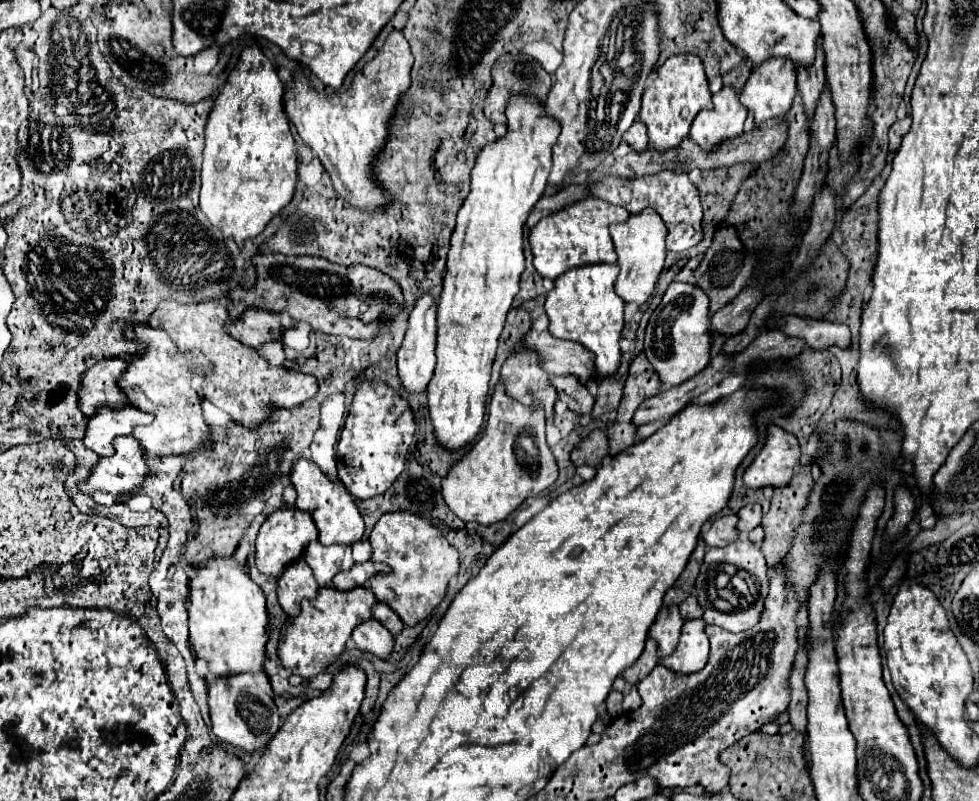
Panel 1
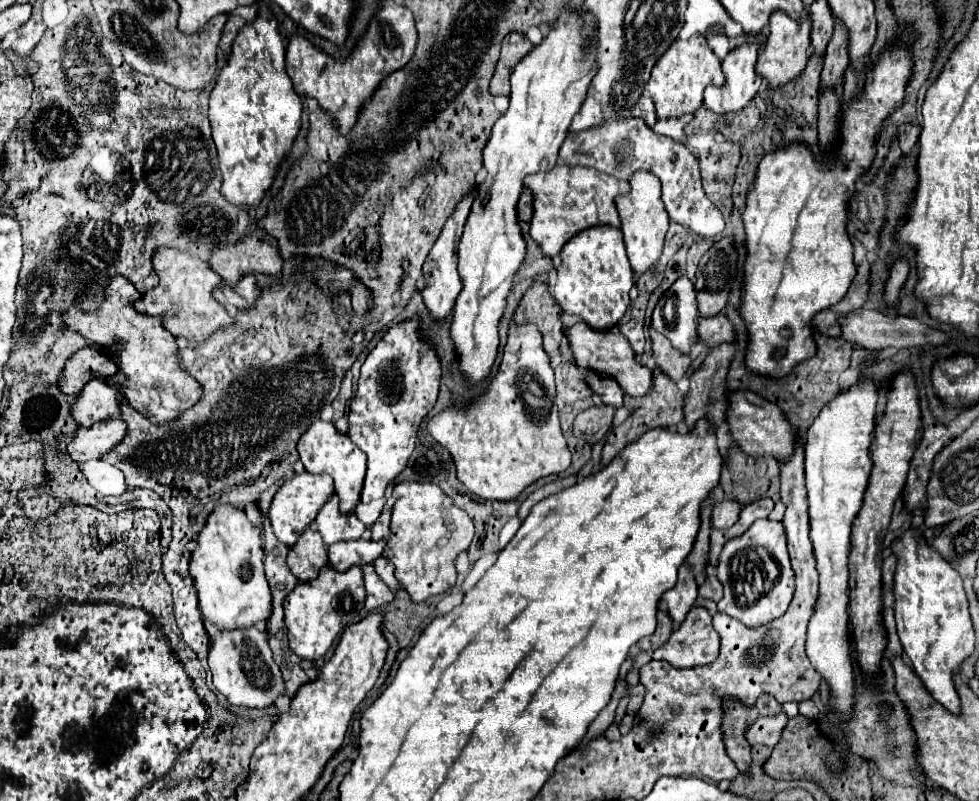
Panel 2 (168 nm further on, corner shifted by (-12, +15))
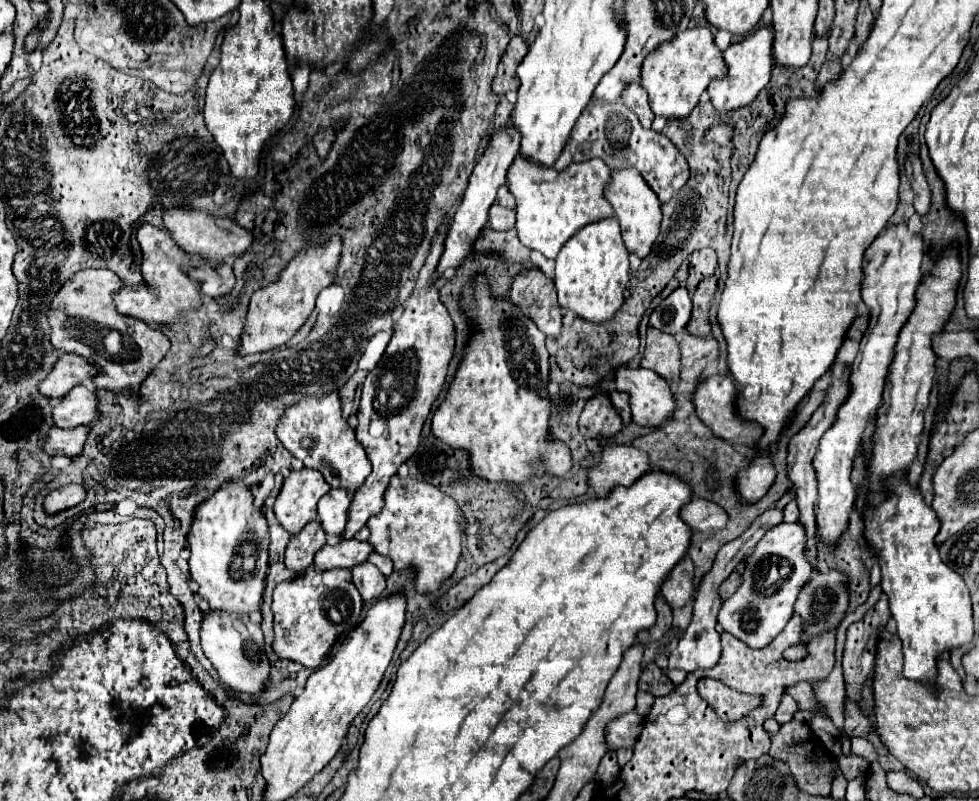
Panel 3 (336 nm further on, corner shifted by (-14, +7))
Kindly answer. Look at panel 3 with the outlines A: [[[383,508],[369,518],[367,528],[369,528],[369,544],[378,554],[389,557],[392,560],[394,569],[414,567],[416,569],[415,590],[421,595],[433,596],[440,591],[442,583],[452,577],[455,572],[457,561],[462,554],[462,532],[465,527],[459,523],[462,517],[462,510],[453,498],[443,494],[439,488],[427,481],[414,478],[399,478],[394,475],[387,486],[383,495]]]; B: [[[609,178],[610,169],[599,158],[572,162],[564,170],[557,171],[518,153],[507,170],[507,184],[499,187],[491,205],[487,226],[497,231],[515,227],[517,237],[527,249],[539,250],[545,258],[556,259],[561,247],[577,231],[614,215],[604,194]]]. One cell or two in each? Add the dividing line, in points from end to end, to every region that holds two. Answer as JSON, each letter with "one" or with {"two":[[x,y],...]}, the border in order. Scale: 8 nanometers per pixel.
{"A":"one","B":{"two":[[507,184],[508,191],[514,197],[515,226]]}}

